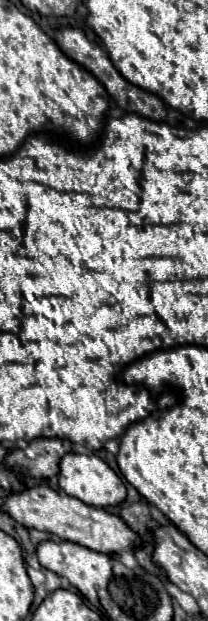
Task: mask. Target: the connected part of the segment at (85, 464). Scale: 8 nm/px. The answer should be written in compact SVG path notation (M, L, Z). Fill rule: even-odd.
M64 454L60 460L60 472L58 472L60 488L74 498L80 498L84 504L106 508L116 506L126 498L126 486L118 478L118 474L96 454Z

